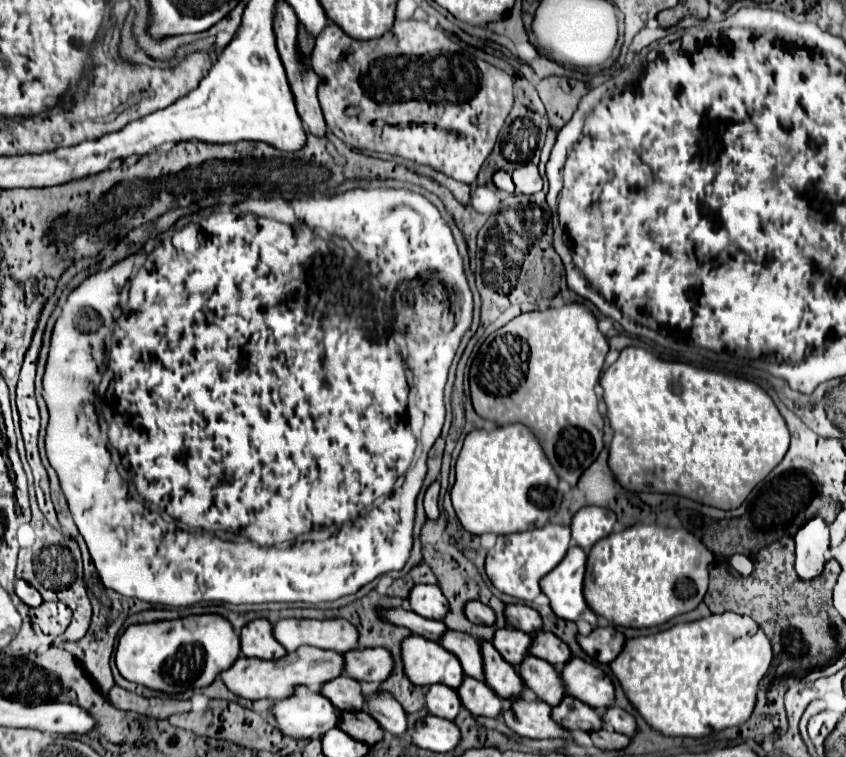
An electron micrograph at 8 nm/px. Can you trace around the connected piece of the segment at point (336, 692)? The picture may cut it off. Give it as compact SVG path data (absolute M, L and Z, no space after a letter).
M340 676L322 686L322 694L342 712L362 712L366 696L360 688L360 682L350 676Z

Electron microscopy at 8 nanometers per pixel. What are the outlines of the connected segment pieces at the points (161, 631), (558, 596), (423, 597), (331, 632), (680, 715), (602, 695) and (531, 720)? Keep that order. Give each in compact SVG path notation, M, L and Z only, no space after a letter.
M202 614L128 626L118 640L114 660L126 680L166 696L178 696L190 688L210 686L234 664L238 654L240 638L234 634L230 622L216 614Z
M572 546L564 560L540 580L542 592L550 598L550 608L562 620L586 620L594 628L598 626L598 616L584 600L584 572L588 554L582 548Z
M414 586L408 602L416 614L430 620L444 620L444 616L448 614L448 600L442 596L438 586Z
M280 620L272 628L274 638L294 652L300 646L316 646L322 650L348 652L358 646L358 632L348 620Z
M724 612L696 622L674 624L672 628L652 636L630 638L610 668L620 680L628 700L638 708L638 712L654 730L662 732L664 736L702 738L712 732L742 726L748 722L756 706L758 684L766 676L770 664L772 646L758 622L750 616Z
M572 658L564 666L562 682L570 696L578 698L580 702L596 710L604 710L614 704L616 692L614 692L612 680L600 668L580 658Z
M514 700L512 712L504 712L502 718L506 720L510 730L528 738L572 740L572 736L552 720L552 706L544 702Z

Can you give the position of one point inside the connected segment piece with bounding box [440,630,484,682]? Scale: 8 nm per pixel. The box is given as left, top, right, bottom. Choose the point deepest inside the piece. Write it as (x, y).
(467, 649)

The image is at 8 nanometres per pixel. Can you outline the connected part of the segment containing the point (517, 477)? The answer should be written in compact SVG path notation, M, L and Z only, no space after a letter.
M522 424L498 426L492 432L474 430L466 436L456 460L452 506L460 524L472 534L514 534L544 526L560 508L560 478L544 456L534 432Z

